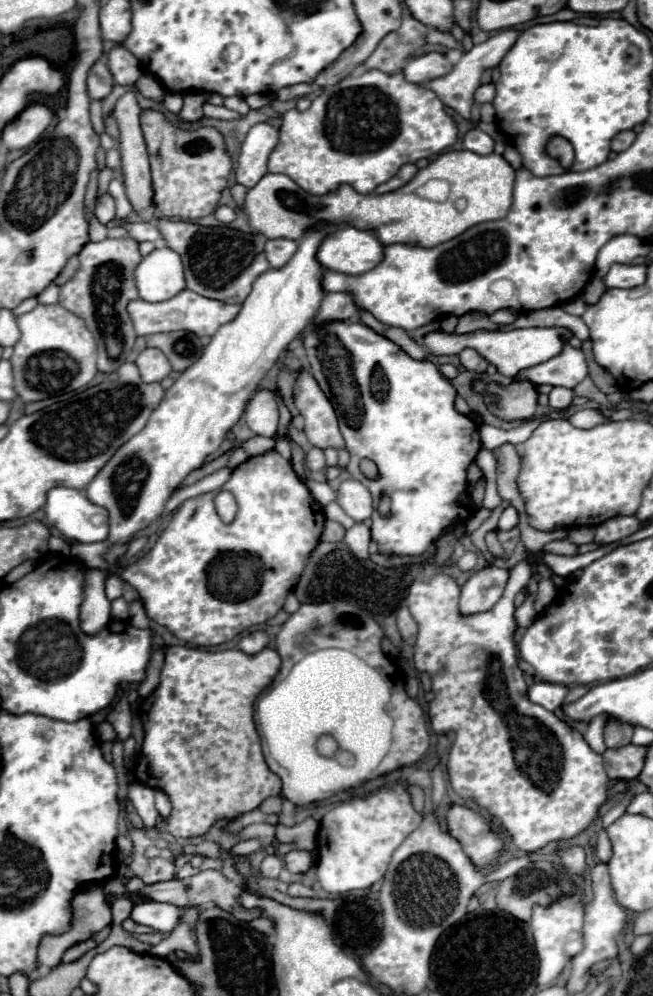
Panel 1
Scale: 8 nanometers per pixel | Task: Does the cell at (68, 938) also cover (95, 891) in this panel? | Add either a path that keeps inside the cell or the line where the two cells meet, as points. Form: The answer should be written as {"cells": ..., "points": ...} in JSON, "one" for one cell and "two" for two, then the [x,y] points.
{"cells":"one","points":[[93,917]]}

